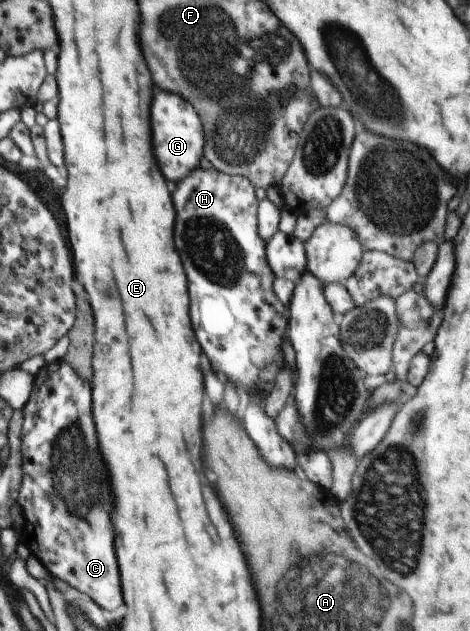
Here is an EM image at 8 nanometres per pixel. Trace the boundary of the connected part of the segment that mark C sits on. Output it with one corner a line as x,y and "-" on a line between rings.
63,360
46,364
34,375
34,389
28,403
21,409
24,423
20,439
24,459
17,503
22,507
25,524
19,541
26,545
31,555
41,561
50,576
58,577
74,591
85,593
94,603
110,612
124,603
114,551
114,529
110,519
110,511
114,509
114,495
106,463
102,459
98,433
92,421
90,387
88,383
80,385
78,374
72,365

